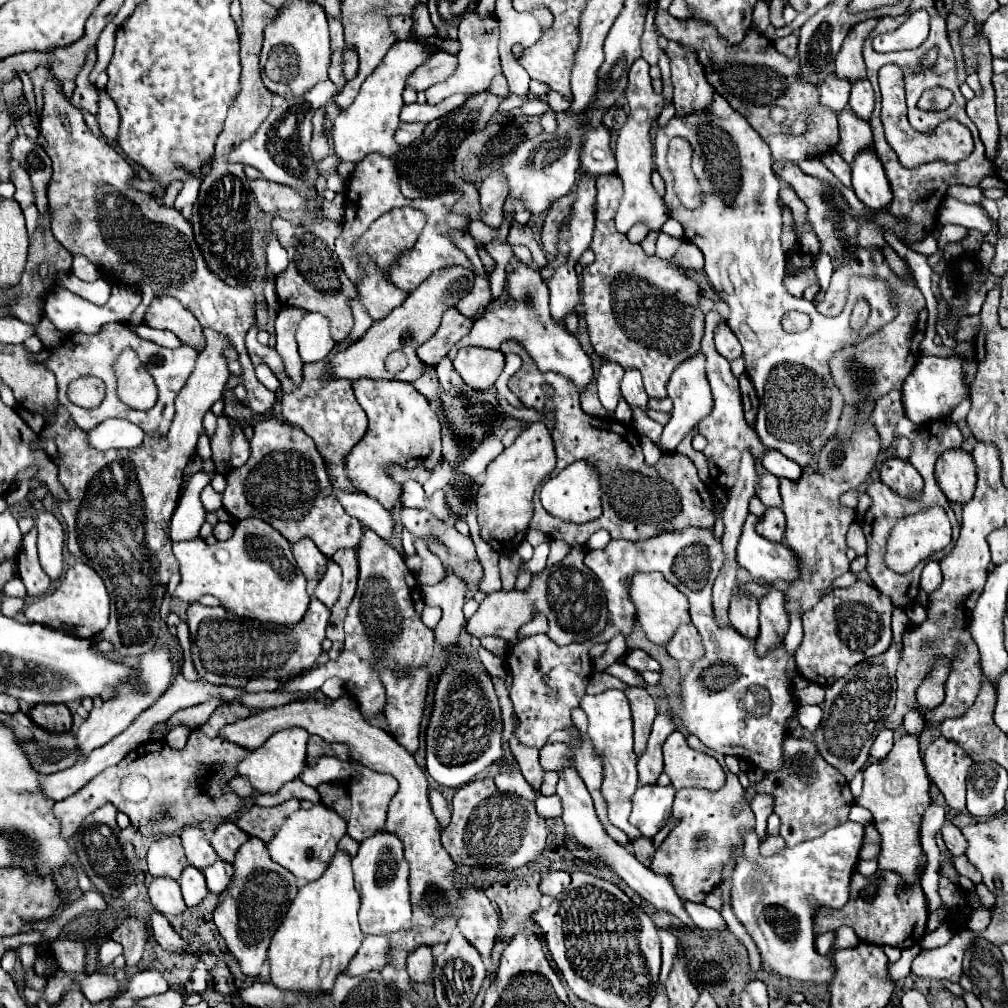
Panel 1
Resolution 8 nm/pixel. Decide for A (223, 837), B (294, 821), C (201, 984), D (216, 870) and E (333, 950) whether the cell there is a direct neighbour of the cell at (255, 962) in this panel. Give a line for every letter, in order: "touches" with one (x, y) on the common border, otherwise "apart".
A: touches (238, 848)
B: touches (279, 863)
C: apart
D: touches (230, 879)
E: touches (281, 923)

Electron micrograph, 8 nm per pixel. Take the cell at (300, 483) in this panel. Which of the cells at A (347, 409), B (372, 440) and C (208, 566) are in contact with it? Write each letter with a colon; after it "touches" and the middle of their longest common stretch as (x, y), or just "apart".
A: touches (314, 443)
B: apart
C: touches (268, 523)

